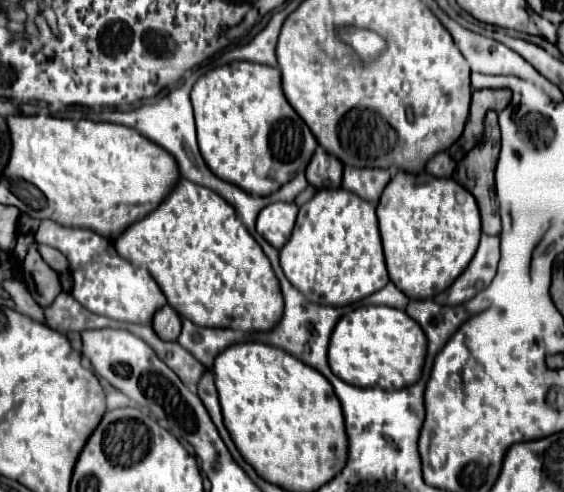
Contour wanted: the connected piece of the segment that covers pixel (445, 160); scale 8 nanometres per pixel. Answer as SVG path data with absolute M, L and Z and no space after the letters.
M439 152L437 156L433 156L429 160L425 170L437 178L451 178L451 174L455 170L455 162L451 160L451 156L447 152Z

